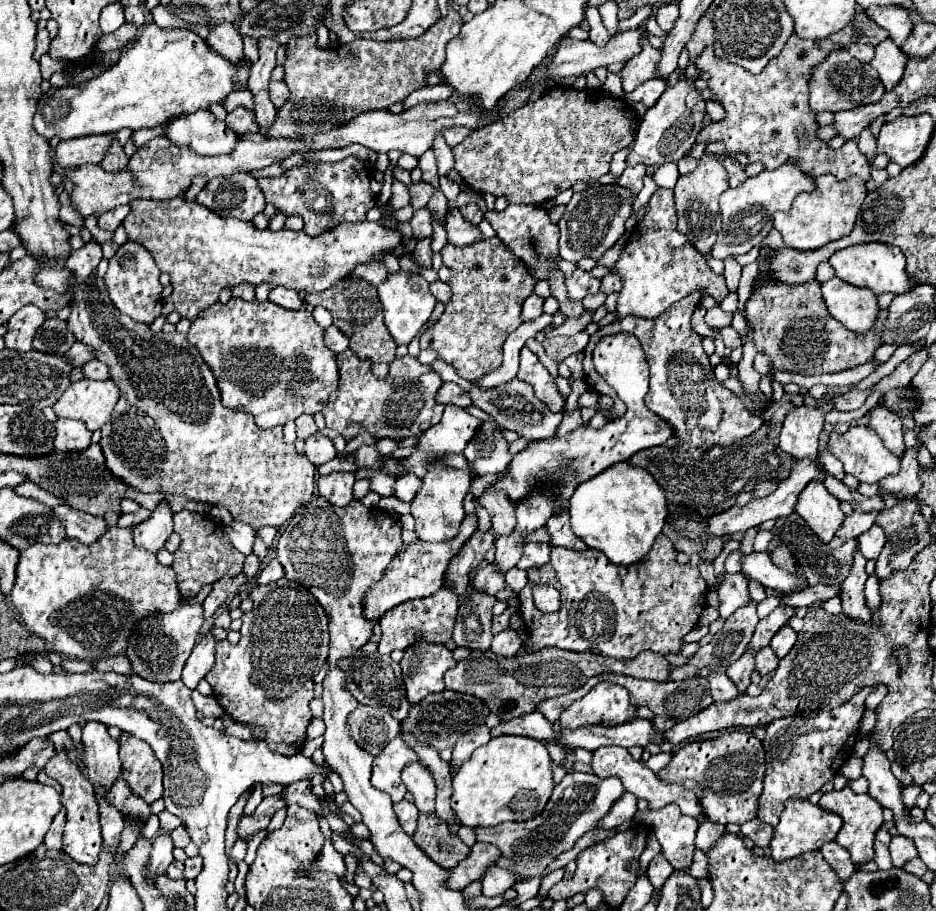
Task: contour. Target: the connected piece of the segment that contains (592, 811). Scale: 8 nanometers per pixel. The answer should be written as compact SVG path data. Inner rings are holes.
M571 773L571 775L565 775L565 779L559 785L555 785L545 811L535 819L525 823L501 823L495 827L475 827L473 831L477 841L485 841L499 847L503 857L497 861L499 867L519 873L521 879L545 877L547 865L557 855L571 849L583 833L595 829L597 821L603 815L607 815L607 811L623 795L623 791L625 789L617 777L599 779L591 773Z

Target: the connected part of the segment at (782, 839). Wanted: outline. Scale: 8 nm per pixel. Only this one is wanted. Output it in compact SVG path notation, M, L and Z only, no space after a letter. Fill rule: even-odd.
M789 799L783 813L781 813L781 819L779 819L779 825L773 827L773 839L769 843L769 849L771 849L771 857L775 861L785 861L785 859L791 859L791 857L797 857L801 853L807 853L807 851L815 851L819 849L823 843L827 841L833 841L841 829L841 817L835 815L835 813L829 813L829 811L823 811L819 805L811 805L807 799Z

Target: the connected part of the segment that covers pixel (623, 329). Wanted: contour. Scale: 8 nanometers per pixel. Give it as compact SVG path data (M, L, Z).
M695 291L689 297L681 299L679 303L671 305L657 319L625 317L621 321L615 321L613 325L601 327L595 335L591 335L591 341L583 351L585 353L583 369L587 385L597 393L607 395L611 389L607 381L595 371L591 361L595 343L605 335L617 333L631 333L641 341L651 371L645 407L673 427L675 437L679 439L679 445L675 445L675 449L679 451L679 455L687 455L687 459L703 459L703 451L709 451L711 447L729 447L731 443L745 439L747 435L753 435L763 425L761 415L751 415L745 409L743 401L715 379L713 369L709 365L709 357L703 353L701 337L691 329L691 315L699 301L701 293Z

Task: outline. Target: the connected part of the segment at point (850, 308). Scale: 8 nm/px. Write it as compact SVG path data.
M831 277L821 283L821 293L831 317L847 325L851 331L865 333L873 327L879 313L877 295L873 291Z

